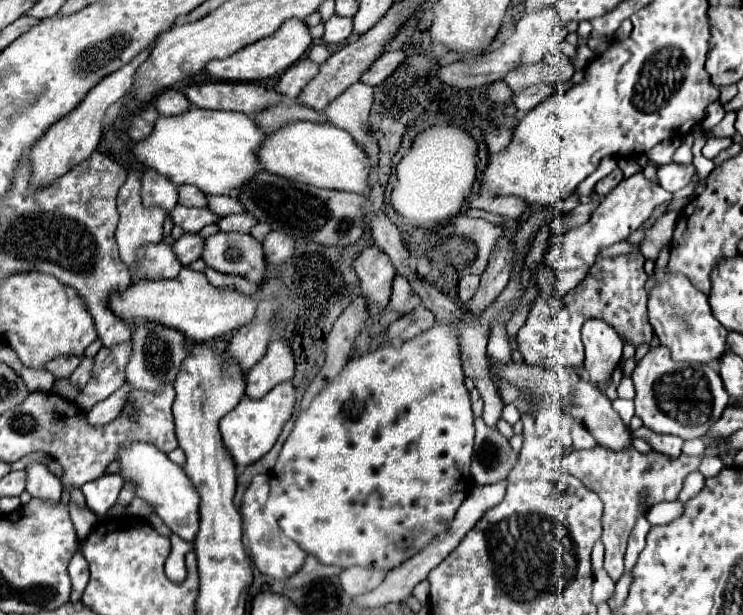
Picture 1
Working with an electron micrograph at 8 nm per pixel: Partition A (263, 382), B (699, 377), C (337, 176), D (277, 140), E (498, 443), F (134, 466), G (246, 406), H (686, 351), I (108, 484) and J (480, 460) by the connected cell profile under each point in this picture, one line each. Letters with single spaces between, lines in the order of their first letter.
A
B
C D
E J
F
G
H
I

